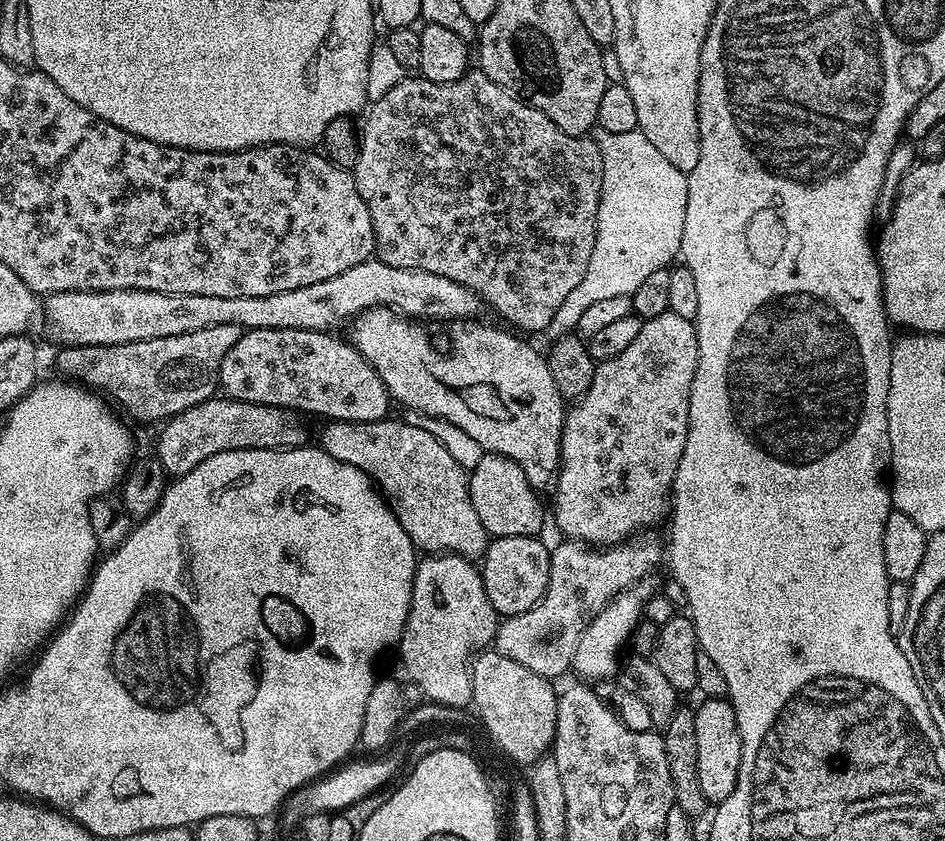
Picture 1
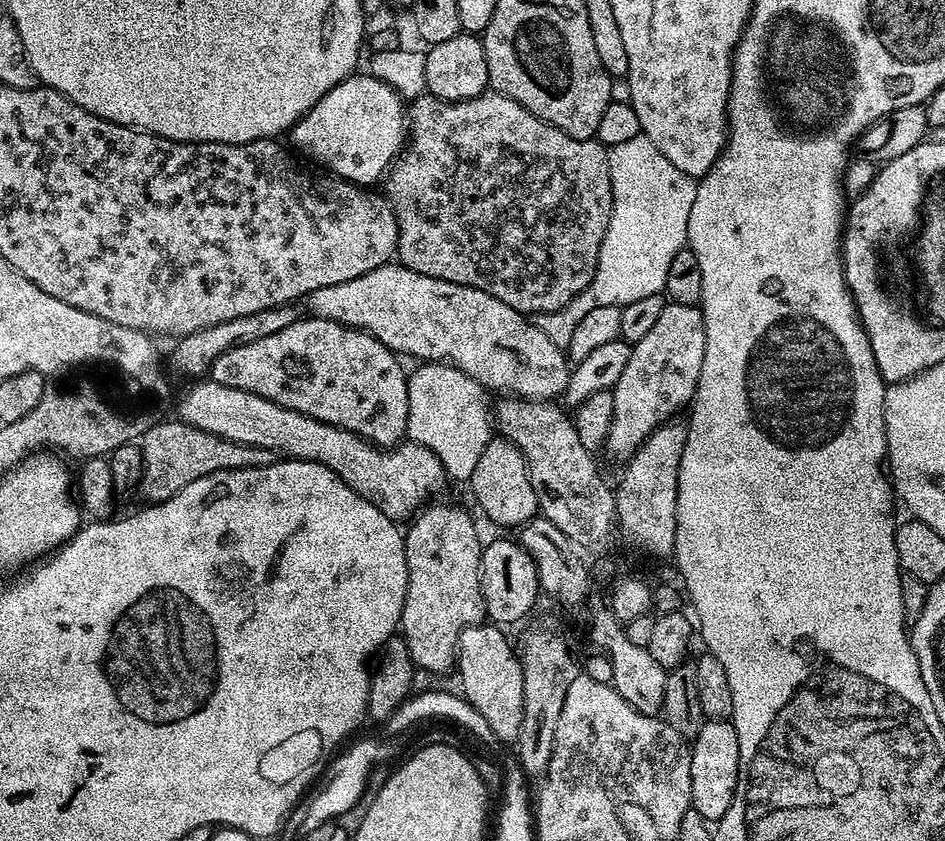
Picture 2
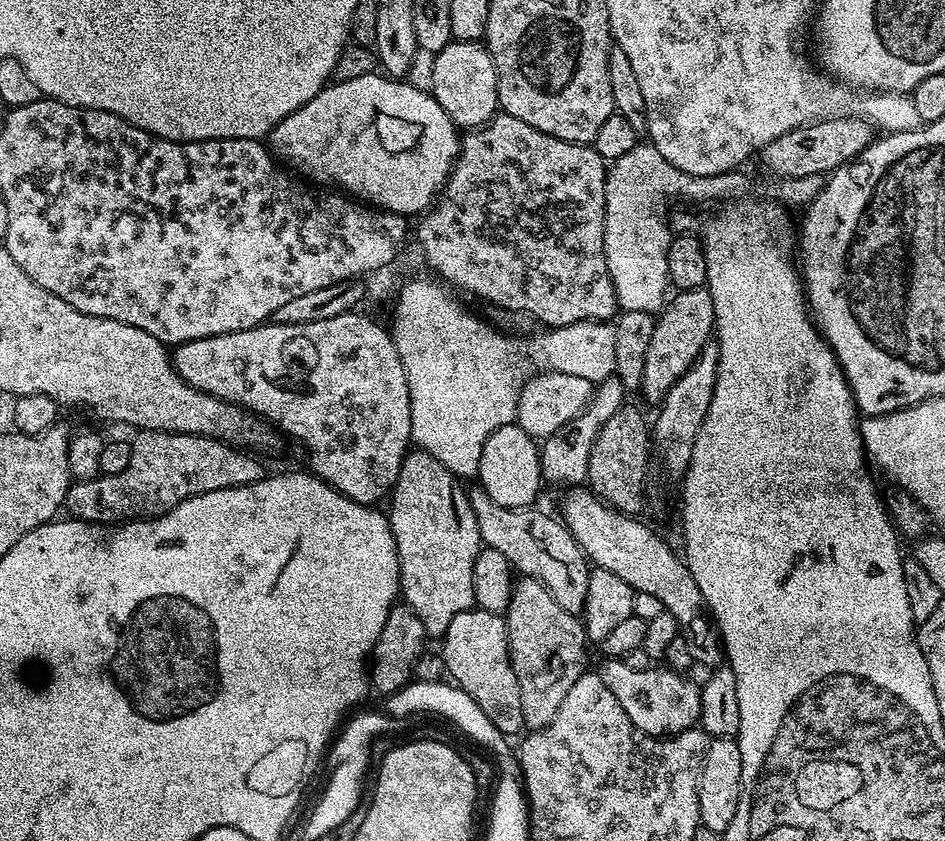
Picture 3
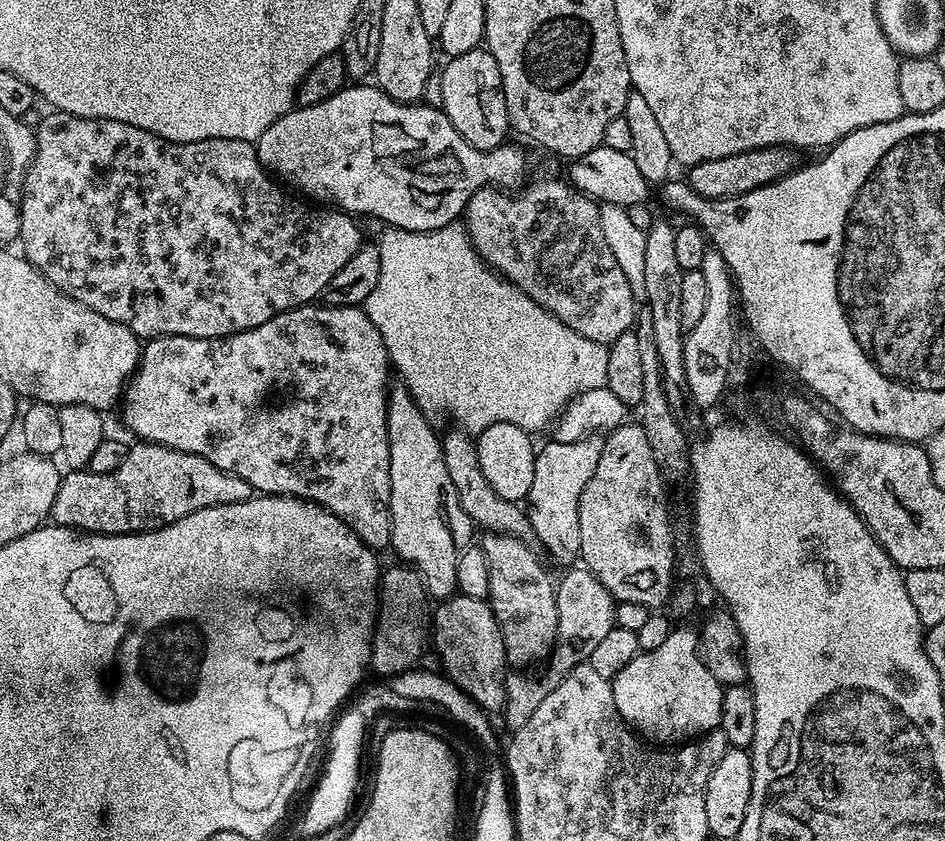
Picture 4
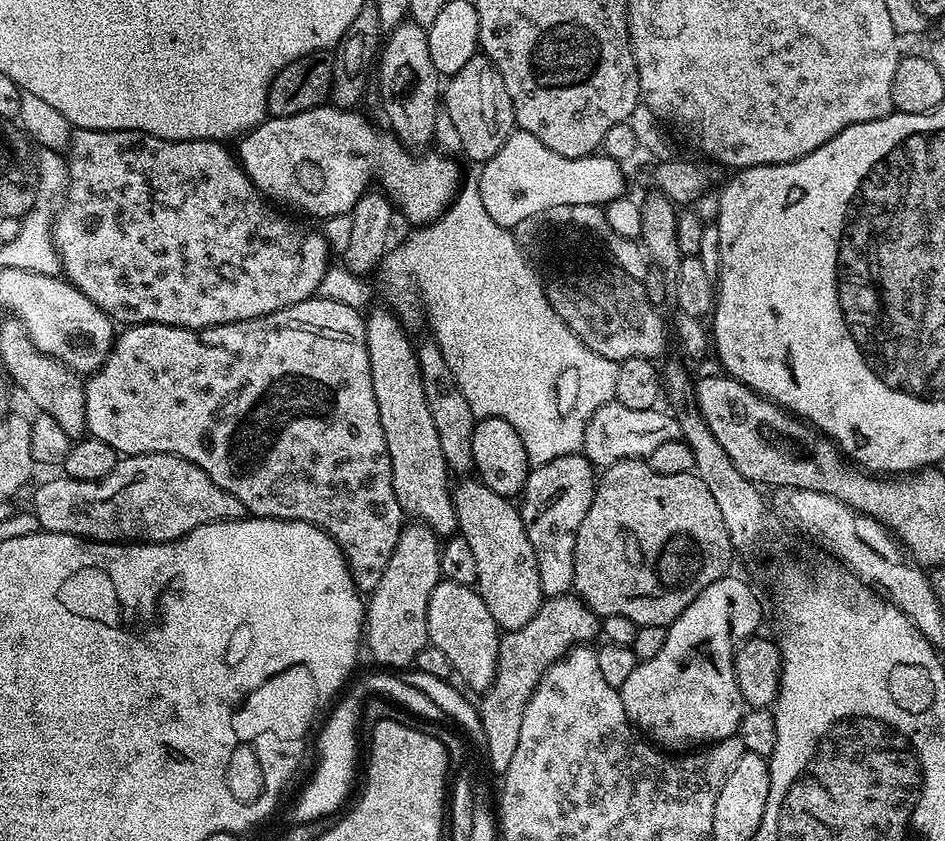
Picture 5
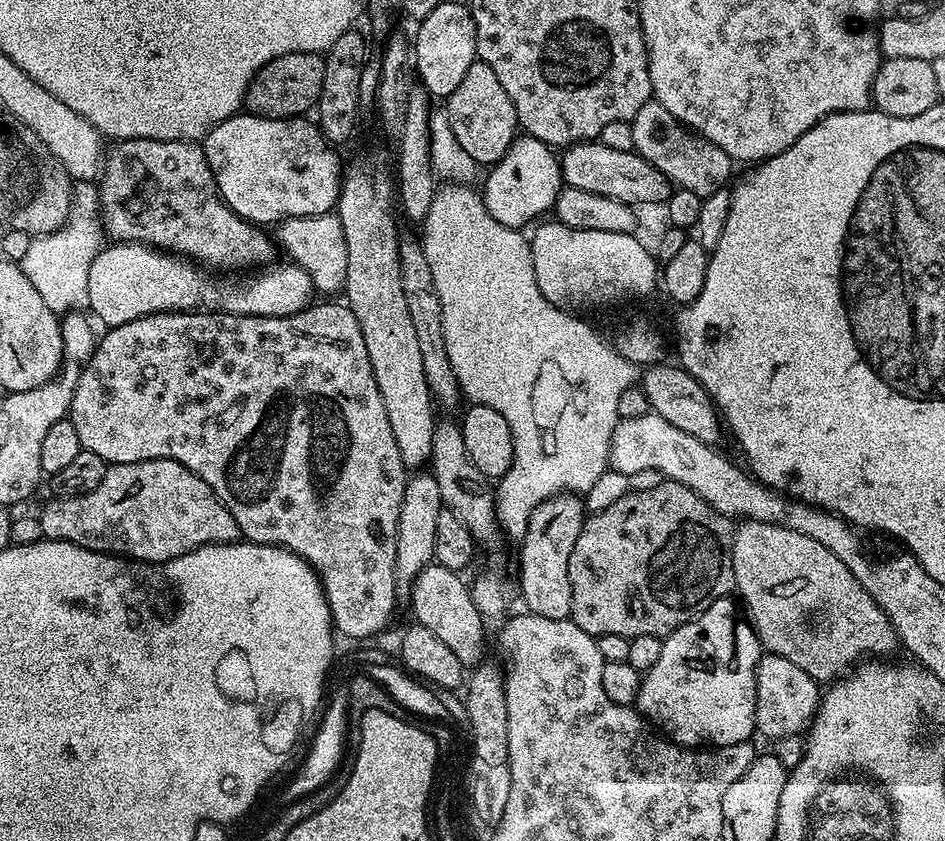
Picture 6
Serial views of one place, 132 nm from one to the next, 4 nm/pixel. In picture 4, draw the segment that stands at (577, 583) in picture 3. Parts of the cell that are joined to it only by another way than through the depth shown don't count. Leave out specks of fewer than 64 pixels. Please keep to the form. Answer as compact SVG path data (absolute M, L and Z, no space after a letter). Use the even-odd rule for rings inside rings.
M464 430L443 433L440 445L446 458L446 471L450 474L450 482L454 482L454 490L458 490L458 502L462 510L472 519L473 525L489 532L504 532L508 536L528 538L533 535L528 521L527 511L517 501L507 500L494 494L494 486L486 482L486 474L482 474L482 466L478 466L478 450L475 439L467 436Z

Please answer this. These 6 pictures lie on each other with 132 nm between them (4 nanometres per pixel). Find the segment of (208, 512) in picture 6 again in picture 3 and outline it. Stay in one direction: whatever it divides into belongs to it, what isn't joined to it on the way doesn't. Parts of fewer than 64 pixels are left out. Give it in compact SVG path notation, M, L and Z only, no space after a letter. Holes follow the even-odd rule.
M140 430L131 437L132 453L130 466L122 474L103 474L94 480L77 480L68 485L64 499L67 515L73 520L85 520L88 524L114 525L121 522L140 522L145 518L155 518L166 514L174 506L194 498L198 494L210 494L210 490L222 490L234 486L250 486L264 479L266 469L255 460L255 455L239 447L214 440L211 436L191 436L181 432L150 432Z

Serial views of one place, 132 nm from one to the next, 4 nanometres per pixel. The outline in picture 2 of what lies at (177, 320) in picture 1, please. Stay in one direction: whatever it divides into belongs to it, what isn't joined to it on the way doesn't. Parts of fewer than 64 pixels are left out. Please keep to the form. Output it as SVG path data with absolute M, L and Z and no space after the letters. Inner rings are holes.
M389 262L362 274L362 278L350 278L350 282L338 282L338 286L322 286L307 296L306 305L313 317L333 320L345 328L357 328L382 342L401 357L413 356L416 362L443 362L461 368L486 390L492 388L500 394L511 394L521 400L552 402L563 397L568 389L570 360L567 355L525 313L498 302L494 294L478 290L474 286L462 286L458 282L446 282L442 278L430 278L404 267L399 262Z

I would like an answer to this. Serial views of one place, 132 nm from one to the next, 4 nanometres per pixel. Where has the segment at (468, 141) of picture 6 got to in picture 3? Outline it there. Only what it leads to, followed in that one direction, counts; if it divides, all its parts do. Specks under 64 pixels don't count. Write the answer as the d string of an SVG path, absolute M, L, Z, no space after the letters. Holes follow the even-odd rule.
M453 40L433 58L432 97L460 130L481 128L498 112L498 78L483 43Z

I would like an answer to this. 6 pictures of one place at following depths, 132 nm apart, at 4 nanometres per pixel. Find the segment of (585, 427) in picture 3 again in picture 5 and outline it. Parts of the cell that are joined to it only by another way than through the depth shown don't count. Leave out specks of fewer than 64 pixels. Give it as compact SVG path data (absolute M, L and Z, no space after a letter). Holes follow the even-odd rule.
M583 454L554 458L554 462L537 464L529 471L518 507L526 526L526 538L530 538L534 558L538 558L545 597L567 596L573 591L574 542L578 526L582 526L582 518L586 518L586 510L592 505L597 479L597 469Z

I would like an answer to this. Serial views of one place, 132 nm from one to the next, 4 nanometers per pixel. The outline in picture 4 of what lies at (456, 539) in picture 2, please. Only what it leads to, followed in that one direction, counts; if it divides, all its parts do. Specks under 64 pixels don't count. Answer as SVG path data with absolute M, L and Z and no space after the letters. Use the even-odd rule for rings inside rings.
M403 386L388 389L388 445L390 446L390 518L392 519L391 551L401 556L405 565L420 573L424 589L429 597L447 598L456 592L456 563L460 551L473 543L472 519L462 510L458 502L458 490L450 482L446 471L446 458L442 454L441 437L436 436L433 421L414 402L414 398Z

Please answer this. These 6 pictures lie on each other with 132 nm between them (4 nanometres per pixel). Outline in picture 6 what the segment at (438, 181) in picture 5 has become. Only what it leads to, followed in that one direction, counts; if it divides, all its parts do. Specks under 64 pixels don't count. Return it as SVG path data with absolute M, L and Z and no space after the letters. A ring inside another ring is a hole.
M237 114L218 122L204 135L202 147L206 162L214 174L214 182L220 197L248 223L257 226L279 225L292 216L326 215L331 213L340 197L342 164L335 147L320 132L315 123L308 118L290 120L271 120L251 114Z

